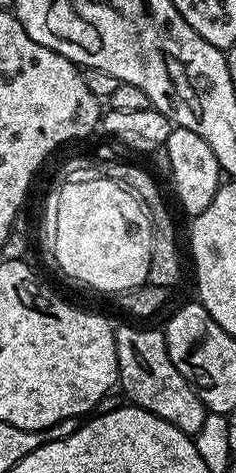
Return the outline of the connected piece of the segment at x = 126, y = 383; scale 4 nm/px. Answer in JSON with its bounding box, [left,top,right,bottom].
[114,325,207,437]

